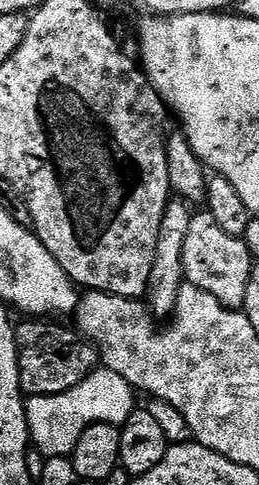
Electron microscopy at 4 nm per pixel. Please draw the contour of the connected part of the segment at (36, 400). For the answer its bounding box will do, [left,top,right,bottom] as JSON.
[26,367,136,457]

